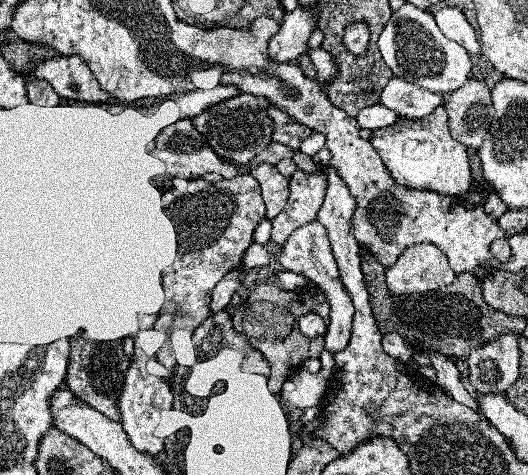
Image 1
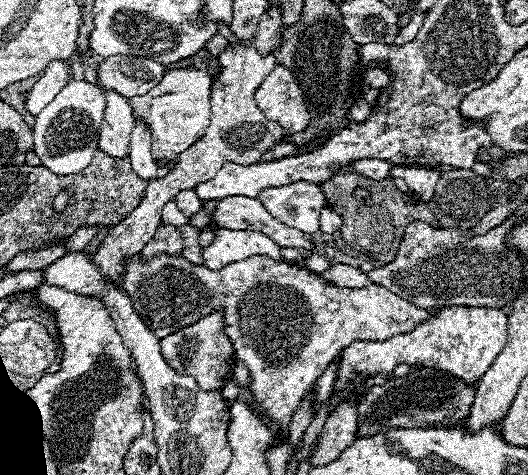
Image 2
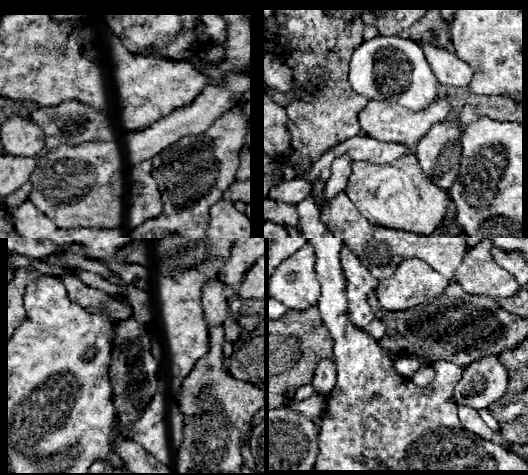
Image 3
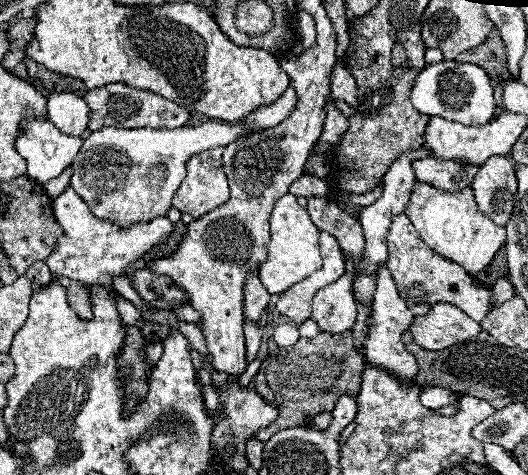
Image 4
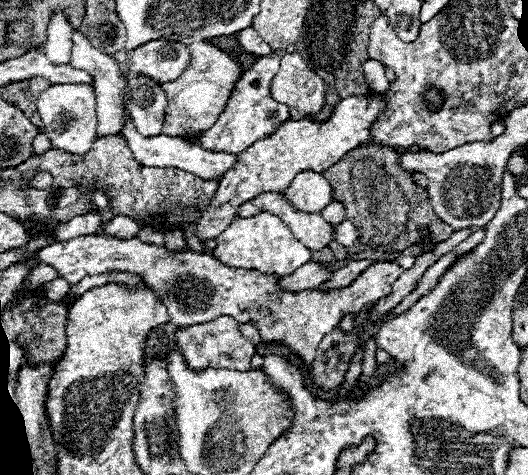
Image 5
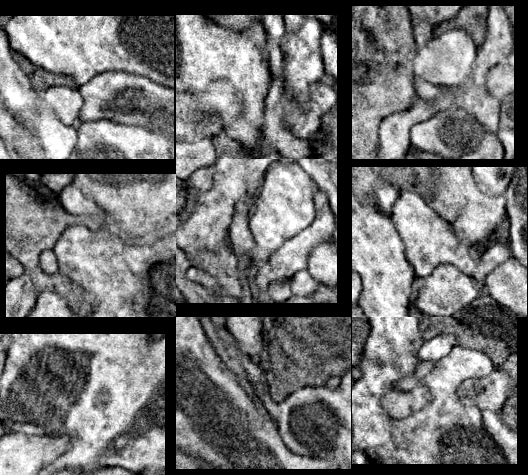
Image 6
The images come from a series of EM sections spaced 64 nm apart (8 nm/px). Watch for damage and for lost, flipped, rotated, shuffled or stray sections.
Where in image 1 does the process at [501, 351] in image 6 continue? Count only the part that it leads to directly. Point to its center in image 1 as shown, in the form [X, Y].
[449, 322]

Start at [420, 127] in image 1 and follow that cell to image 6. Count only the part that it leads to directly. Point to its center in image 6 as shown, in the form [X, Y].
[473, 217]

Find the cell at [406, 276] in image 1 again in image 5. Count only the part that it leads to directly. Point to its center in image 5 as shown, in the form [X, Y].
[298, 86]

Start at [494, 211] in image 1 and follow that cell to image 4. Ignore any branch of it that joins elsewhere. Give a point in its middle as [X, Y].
[503, 291]

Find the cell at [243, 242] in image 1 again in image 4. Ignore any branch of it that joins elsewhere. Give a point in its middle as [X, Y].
[213, 265]

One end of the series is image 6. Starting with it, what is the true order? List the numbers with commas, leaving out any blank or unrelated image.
6, 5, 4, 3, 2, 1

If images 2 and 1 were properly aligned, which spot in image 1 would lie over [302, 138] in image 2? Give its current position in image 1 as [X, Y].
[377, 284]

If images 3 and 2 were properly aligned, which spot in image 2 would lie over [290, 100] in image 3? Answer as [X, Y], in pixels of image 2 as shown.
[102, 223]

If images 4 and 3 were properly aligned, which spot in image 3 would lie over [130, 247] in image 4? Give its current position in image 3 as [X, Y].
[123, 244]

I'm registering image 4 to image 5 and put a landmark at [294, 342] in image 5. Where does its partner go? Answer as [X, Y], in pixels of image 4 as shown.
[193, 259]

